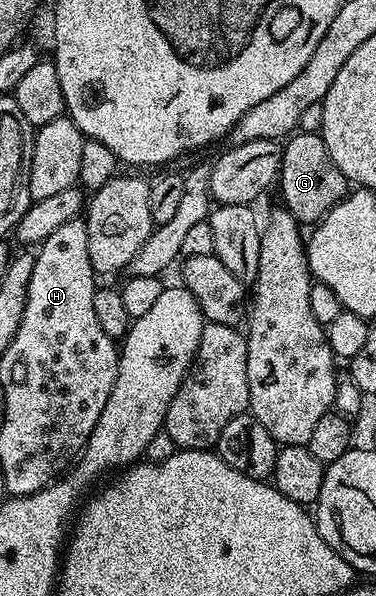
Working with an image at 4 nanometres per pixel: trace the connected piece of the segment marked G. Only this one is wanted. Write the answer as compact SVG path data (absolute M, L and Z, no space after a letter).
M300 131L299 133L293 134L283 144L280 174L278 176L279 187L279 202L282 206L302 225L315 225L323 219L327 211L334 209L334 205L341 203L345 195L349 194L350 181L340 172L338 165L334 165L334 161L330 157L330 153L324 144L323 137L315 131Z

